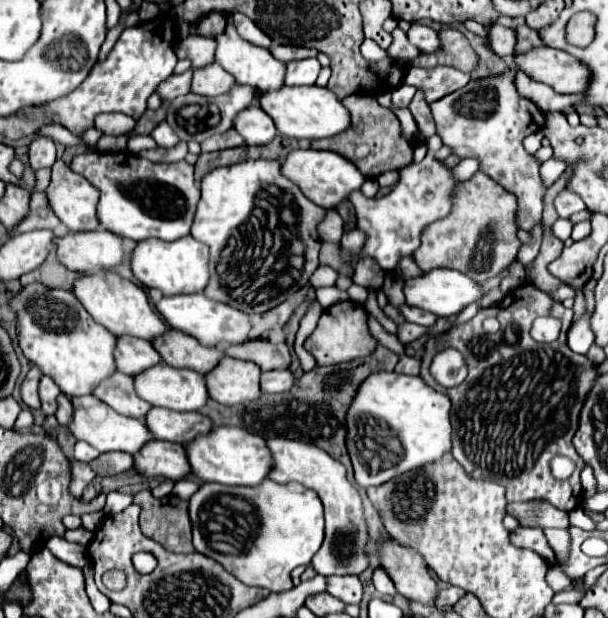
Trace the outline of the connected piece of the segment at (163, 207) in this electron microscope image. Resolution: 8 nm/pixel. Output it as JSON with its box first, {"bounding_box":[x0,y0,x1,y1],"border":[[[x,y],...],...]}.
{"bounding_box":[70,153,200,241],"border":[[[80,153],[70,161],[70,169],[90,181],[100,193],[98,221],[100,227],[132,241],[150,237],[162,241],[176,241],[190,235],[200,189],[194,183],[194,165],[186,161],[152,163],[138,155],[122,153]]]}

